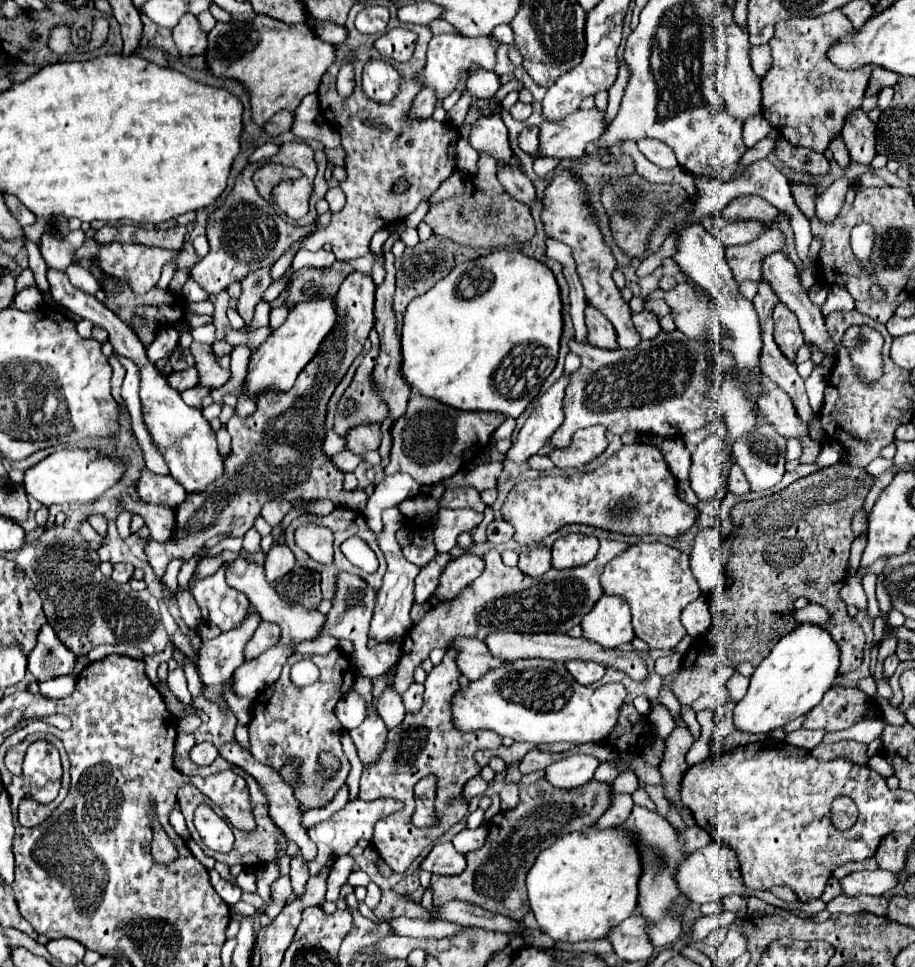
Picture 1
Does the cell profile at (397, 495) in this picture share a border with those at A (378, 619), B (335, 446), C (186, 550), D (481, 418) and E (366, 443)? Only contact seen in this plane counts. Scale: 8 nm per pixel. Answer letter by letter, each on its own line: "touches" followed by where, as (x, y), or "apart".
A: touches (382, 520)
B: apart
C: touches (366, 504)
D: touches (409, 476)
E: apart

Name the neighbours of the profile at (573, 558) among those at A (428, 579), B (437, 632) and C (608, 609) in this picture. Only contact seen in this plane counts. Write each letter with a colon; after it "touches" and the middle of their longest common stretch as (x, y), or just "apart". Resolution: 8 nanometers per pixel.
A: apart
B: touches (582, 564)
C: apart

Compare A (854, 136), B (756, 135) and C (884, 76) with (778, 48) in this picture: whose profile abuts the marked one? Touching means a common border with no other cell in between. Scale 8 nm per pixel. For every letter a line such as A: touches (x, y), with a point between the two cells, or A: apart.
A: touches (846, 116)
B: touches (767, 120)
C: touches (868, 80)

